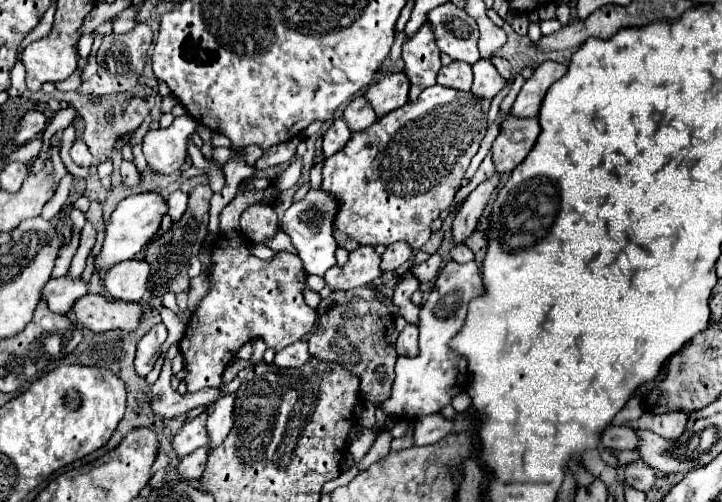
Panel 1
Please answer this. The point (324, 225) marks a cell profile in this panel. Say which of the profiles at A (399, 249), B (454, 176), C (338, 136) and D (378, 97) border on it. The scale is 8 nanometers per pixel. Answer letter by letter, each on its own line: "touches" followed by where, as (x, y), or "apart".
A: apart
B: touches (336, 205)
C: apart
D: apart

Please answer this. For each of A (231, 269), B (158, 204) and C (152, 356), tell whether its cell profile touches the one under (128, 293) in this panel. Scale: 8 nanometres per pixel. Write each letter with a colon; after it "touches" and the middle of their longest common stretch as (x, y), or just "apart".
A: apart
B: touches (121, 262)
C: apart

